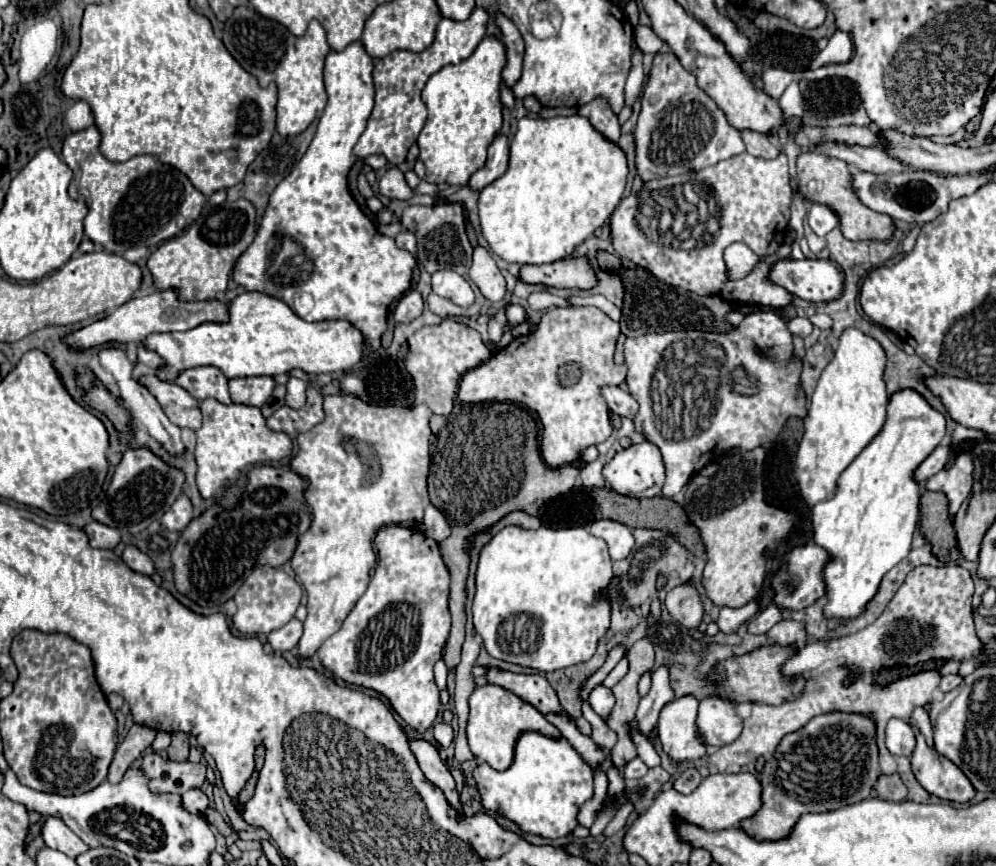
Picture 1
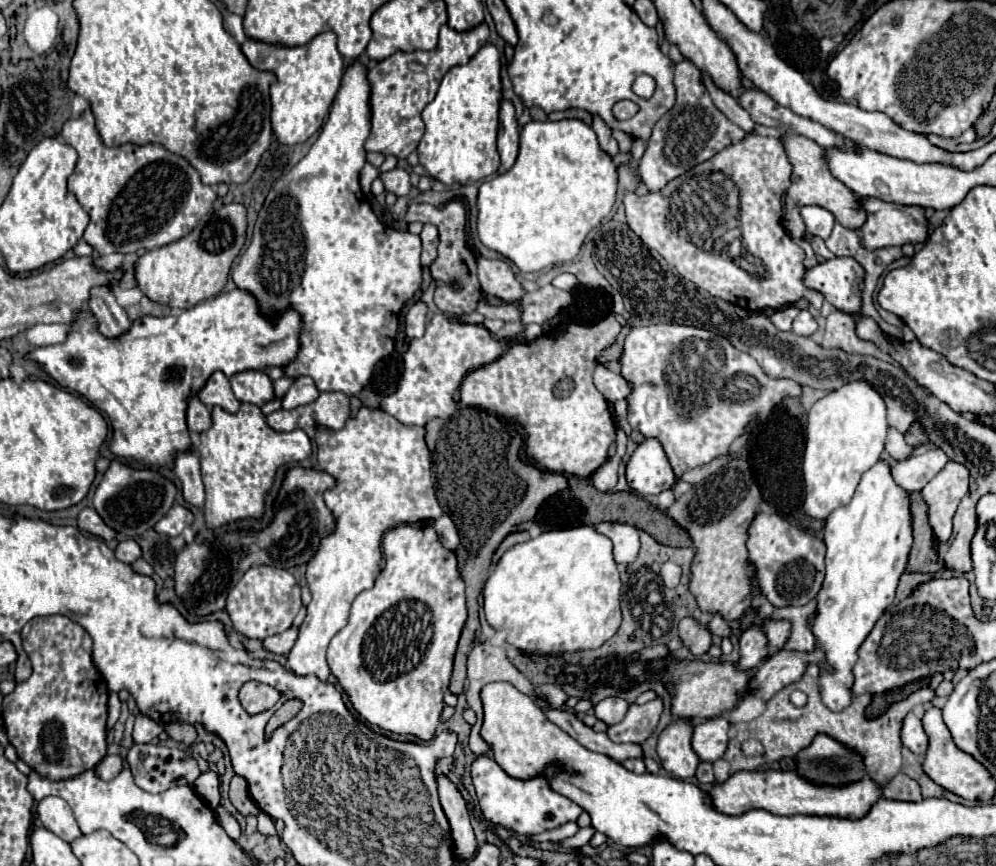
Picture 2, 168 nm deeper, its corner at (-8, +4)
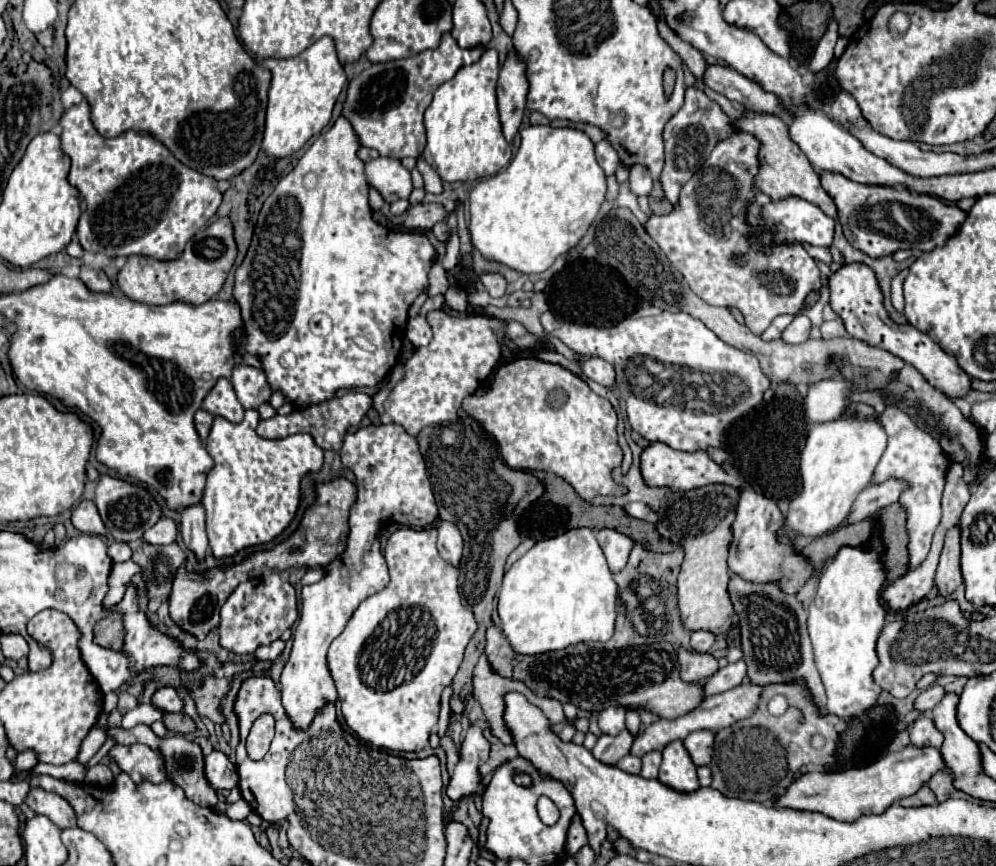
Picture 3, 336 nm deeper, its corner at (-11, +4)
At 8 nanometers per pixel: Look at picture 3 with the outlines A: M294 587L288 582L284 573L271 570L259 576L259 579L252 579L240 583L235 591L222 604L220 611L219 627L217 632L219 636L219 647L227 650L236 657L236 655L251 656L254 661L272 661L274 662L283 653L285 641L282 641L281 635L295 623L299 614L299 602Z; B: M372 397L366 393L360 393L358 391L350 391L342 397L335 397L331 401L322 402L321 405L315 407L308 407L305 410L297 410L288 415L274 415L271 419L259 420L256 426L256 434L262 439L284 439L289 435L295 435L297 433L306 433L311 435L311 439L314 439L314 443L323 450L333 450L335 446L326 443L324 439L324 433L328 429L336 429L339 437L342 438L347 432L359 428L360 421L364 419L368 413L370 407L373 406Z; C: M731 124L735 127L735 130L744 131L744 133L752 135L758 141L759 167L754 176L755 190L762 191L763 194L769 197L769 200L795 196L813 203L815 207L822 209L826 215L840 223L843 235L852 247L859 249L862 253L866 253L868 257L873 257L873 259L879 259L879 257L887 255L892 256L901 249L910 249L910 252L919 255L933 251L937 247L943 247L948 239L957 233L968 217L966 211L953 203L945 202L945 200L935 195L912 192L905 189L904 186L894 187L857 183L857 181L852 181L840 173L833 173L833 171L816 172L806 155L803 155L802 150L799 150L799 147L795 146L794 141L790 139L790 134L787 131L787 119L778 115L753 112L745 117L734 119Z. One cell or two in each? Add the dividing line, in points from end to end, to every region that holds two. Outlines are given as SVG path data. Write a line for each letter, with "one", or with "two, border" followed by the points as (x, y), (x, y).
A: two, border (279, 639), (259, 646), (250, 655)
B: one
C: two, border (819, 172), (821, 187), (831, 199), (835, 207), (837, 219)

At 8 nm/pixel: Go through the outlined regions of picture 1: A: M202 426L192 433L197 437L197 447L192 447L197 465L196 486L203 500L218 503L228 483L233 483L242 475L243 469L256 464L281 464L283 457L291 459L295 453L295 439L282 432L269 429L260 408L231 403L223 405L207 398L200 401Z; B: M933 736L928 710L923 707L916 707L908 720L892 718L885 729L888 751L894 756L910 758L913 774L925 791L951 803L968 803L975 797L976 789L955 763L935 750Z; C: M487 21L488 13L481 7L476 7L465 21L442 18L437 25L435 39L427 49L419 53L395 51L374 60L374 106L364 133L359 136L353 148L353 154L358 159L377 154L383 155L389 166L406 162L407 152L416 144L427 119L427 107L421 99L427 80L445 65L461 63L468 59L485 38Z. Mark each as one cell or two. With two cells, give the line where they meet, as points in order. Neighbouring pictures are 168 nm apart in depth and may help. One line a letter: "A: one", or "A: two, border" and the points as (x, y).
A: one
B: two, border (908, 720), (907, 722), (912, 728), (915, 737), (915, 745), (909, 755), (910, 757)
C: one

